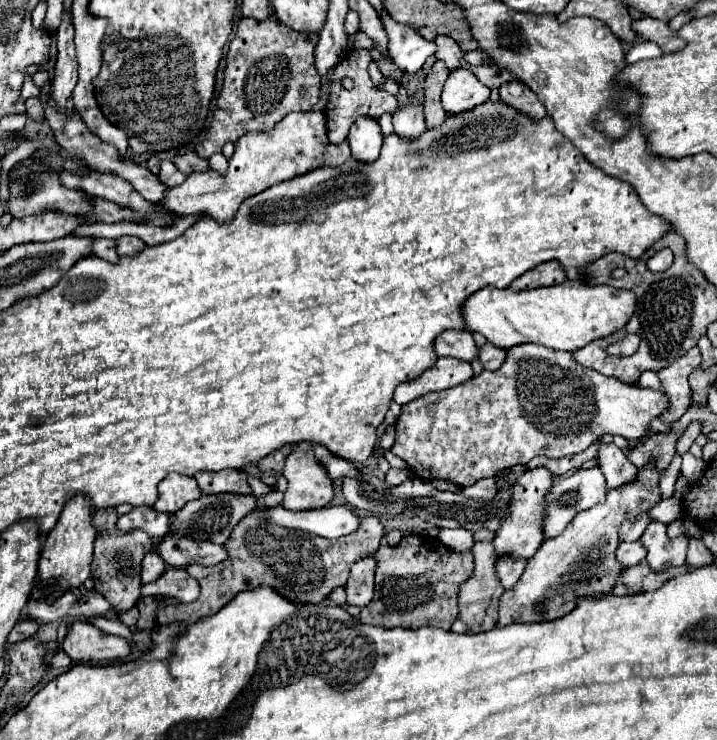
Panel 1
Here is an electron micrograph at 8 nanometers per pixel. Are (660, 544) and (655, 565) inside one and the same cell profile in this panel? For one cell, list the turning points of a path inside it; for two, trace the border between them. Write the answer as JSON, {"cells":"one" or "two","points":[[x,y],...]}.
{"cells":"one","points":[[656,553]]}

